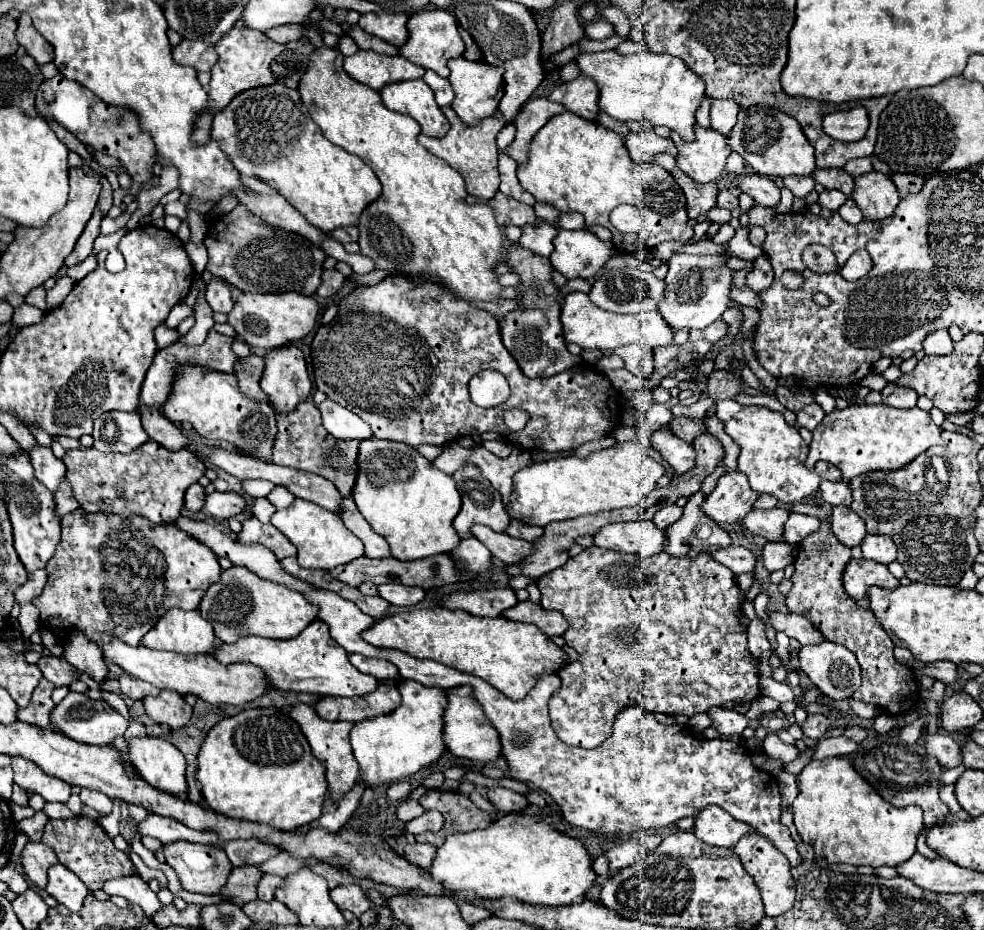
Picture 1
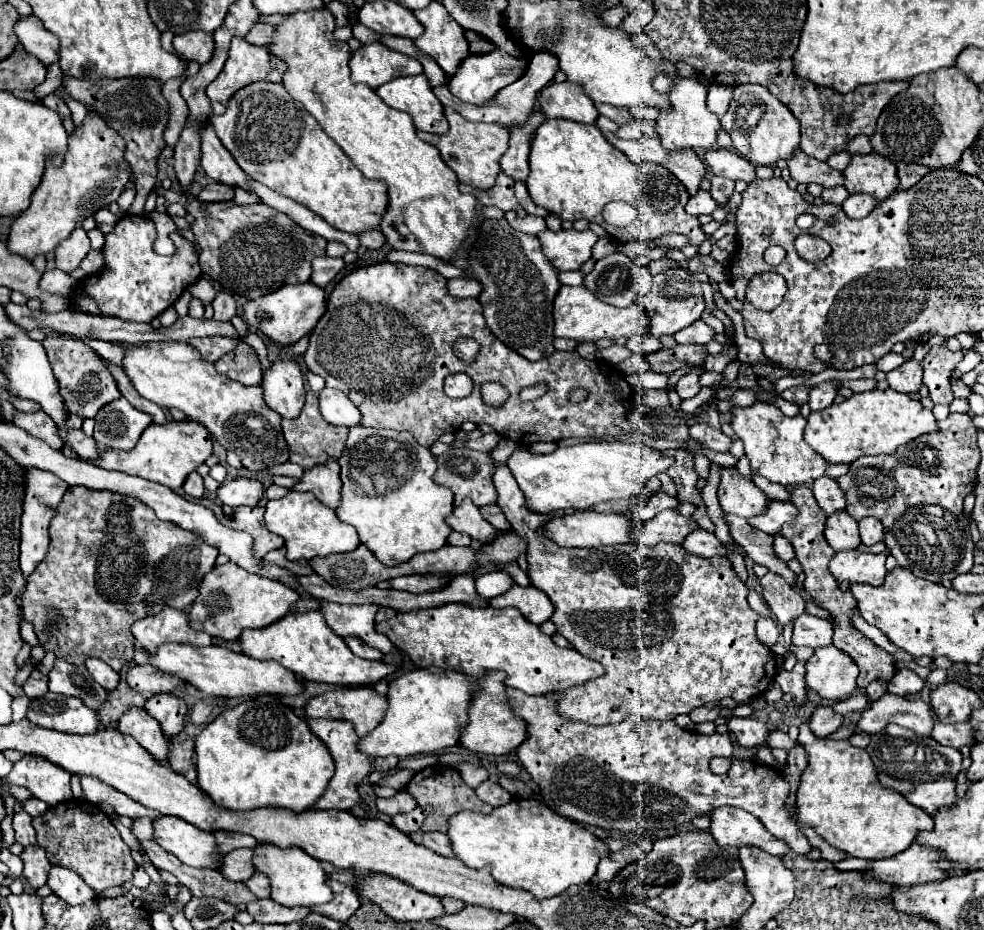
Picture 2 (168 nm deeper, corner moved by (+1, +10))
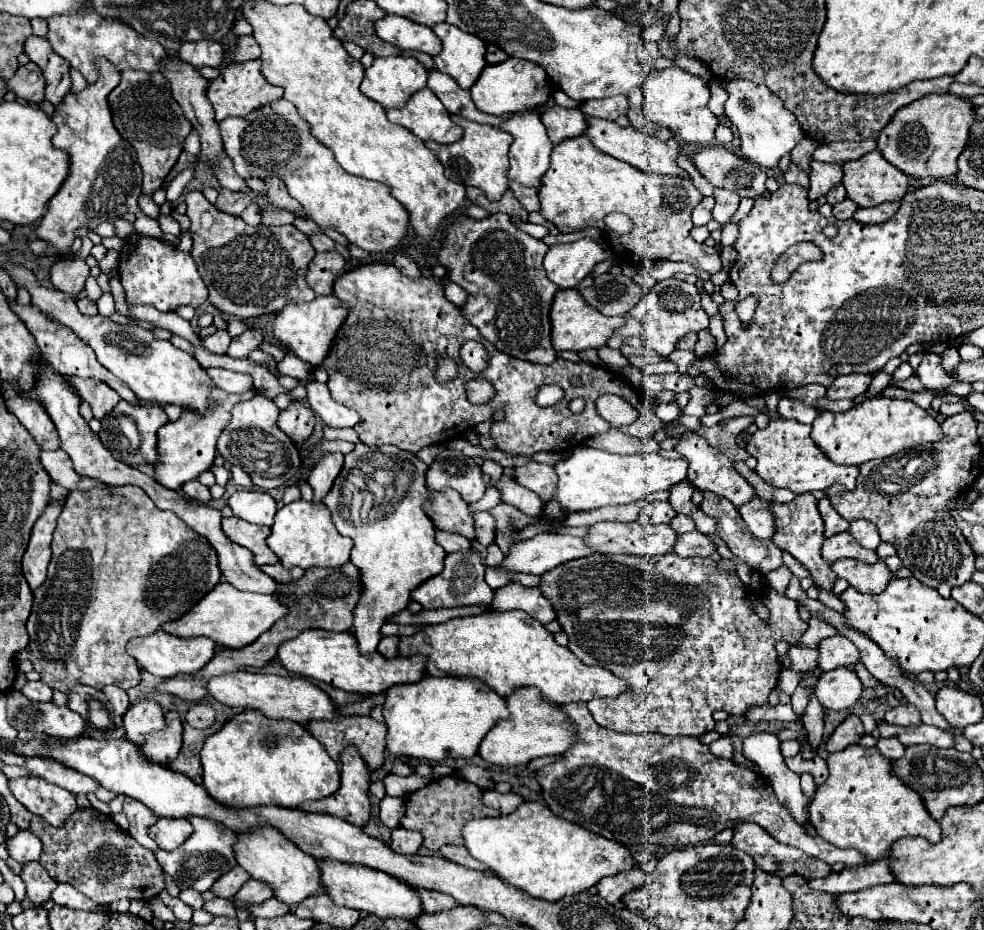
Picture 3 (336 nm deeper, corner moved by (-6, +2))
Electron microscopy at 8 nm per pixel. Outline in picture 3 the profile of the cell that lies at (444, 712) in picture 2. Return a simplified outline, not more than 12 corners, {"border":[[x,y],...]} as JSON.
{"border":[[472,677],[392,685],[392,755],[472,757],[510,717]]}

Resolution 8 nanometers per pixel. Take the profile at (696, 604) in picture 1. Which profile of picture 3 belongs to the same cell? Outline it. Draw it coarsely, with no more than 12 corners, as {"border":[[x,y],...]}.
{"border":[[720,555],[542,575],[570,651],[630,685],[600,727],[700,737],[778,683],[796,601]]}

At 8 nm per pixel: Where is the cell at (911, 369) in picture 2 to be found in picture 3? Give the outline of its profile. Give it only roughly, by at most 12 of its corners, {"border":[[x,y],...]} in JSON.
{"border":[[928,351],[918,379],[926,389],[944,389],[954,379],[944,373],[940,355]]}

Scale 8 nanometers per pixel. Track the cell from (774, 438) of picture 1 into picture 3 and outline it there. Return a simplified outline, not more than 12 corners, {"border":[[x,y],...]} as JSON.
{"border":[[772,419],[746,437],[756,473],[792,493],[856,487],[832,463],[810,425]]}

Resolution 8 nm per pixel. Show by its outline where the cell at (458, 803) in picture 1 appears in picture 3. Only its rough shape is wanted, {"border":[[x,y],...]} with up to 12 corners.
{"border":[[460,777],[432,779],[404,797],[400,827],[422,845],[464,845],[462,827],[496,817],[482,789]]}

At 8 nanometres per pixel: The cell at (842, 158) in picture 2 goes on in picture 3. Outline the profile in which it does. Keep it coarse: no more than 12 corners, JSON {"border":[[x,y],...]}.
{"border":[[812,161],[808,199],[842,181],[842,165]]}

